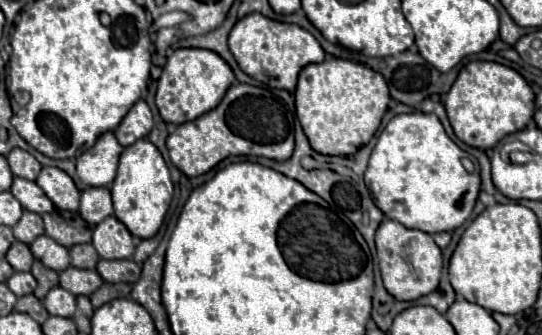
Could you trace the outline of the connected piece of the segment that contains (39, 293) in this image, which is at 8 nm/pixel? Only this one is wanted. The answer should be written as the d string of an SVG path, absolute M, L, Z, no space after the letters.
M35 260L33 268L31 268L31 274L35 274L35 280L37 280L37 290L35 290L35 296L39 300L45 298L45 294L55 288L59 284L59 274L47 266L43 266L39 260Z

